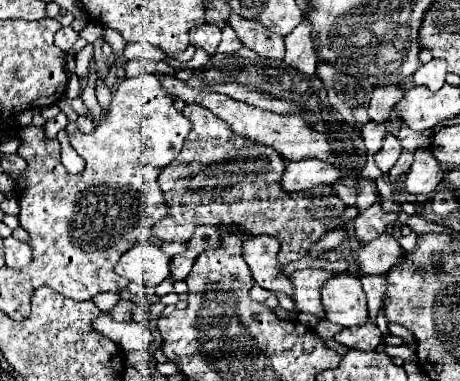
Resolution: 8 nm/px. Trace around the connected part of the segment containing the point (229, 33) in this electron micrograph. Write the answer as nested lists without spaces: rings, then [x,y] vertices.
[[[225,24],[225,26],[223,26],[223,40],[221,40],[217,52],[221,52],[221,54],[235,54],[241,46],[243,46],[243,44],[241,44],[241,40],[237,38],[237,34],[229,28],[229,24]]]

